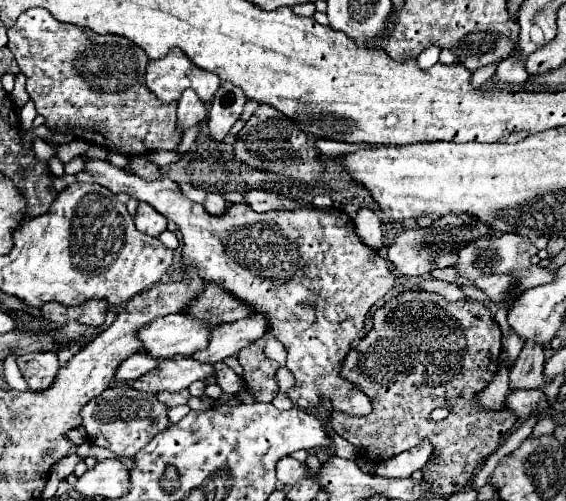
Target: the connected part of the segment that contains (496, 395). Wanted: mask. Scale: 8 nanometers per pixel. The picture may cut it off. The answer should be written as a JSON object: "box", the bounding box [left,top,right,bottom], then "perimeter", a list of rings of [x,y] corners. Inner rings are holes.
{"box":[480,367,508,409],"perimeter":[[[500,367],[496,377],[492,379],[492,385],[488,385],[484,393],[480,393],[480,403],[488,405],[490,409],[500,409],[500,405],[504,405],[506,401],[506,391],[508,391],[508,369]]]}

